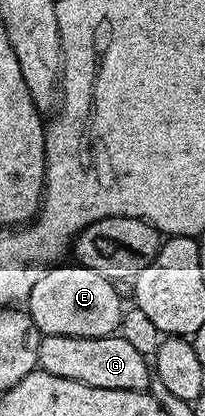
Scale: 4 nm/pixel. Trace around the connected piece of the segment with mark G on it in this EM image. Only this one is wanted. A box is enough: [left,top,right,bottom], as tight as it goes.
[37,333,153,391]

